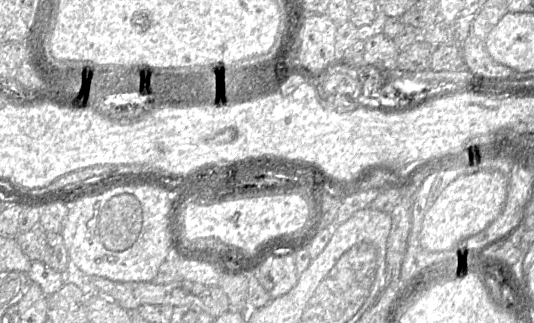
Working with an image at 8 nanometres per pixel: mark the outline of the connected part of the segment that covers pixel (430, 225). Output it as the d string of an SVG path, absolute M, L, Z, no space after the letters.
M478 171L473 174L459 176L446 186L425 213L419 233L419 242L422 248L430 252L448 251L456 247L462 240L478 234L500 215L506 197L506 177L499 171Z

